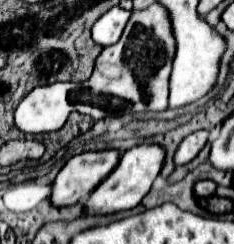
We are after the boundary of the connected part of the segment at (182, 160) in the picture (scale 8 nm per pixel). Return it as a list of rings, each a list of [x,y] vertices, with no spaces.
[[[197,130],[197,132],[185,136],[185,140],[181,140],[181,144],[179,144],[177,152],[175,152],[175,158],[173,158],[175,166],[191,162],[199,154],[199,150],[205,146],[207,138],[209,138],[207,130]]]

